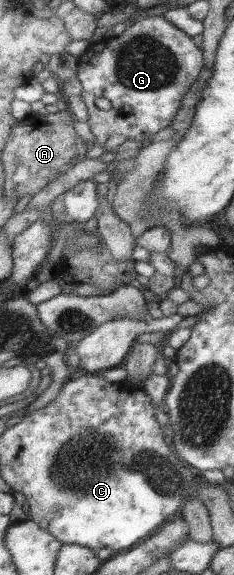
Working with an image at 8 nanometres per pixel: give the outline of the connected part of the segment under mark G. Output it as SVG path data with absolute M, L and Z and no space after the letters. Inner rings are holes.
M161 16L139 18L117 36L91 41L78 59L76 78L81 84L80 96L89 115L86 123L94 137L90 147L104 144L113 135L122 135L131 141L143 141L141 138L144 135L153 135L171 126L184 94L204 67L200 47L184 31L167 23ZM97 98L107 99L111 108L108 111L98 109L94 105Z

